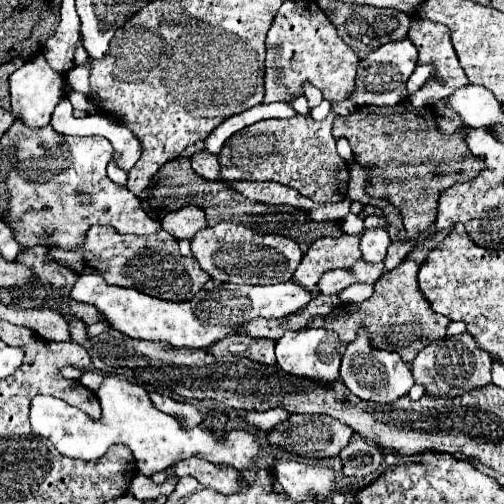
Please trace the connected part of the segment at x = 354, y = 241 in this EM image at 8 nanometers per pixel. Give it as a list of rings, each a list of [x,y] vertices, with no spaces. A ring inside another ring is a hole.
[[[342,235],[342,237],[324,237],[310,245],[308,253],[302,257],[292,281],[300,287],[314,291],[320,275],[328,269],[350,269],[356,259],[360,259],[360,237],[356,235]]]

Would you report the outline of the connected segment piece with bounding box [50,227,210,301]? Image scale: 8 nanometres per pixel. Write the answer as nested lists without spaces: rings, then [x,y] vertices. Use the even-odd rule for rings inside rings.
[[[92,227],[88,229],[84,245],[70,251],[50,249],[50,257],[62,261],[78,275],[98,273],[106,279],[108,285],[132,287],[166,301],[188,301],[210,279],[200,269],[194,257],[180,255],[178,241],[166,231],[140,237],[140,235],[120,235],[112,227]]]

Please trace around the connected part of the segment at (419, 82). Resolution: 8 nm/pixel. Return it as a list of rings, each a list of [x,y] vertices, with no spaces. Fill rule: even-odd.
[[[418,65],[406,83],[408,93],[416,93],[424,83],[428,83],[428,79],[432,77],[432,71],[436,71],[432,65]]]

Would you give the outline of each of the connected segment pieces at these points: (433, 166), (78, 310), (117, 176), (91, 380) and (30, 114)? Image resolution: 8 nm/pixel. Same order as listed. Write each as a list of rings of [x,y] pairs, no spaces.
[[[404,99],[404,101],[400,101],[400,105],[392,105],[392,107],[376,107],[376,105],[358,107],[352,115],[346,115],[346,117],[340,117],[334,121],[332,135],[334,135],[334,139],[348,137],[356,161],[360,165],[374,167],[370,173],[370,183],[366,187],[366,193],[370,197],[386,197],[400,211],[408,237],[414,237],[420,231],[430,231],[430,227],[436,219],[436,207],[438,207],[440,193],[446,187],[452,187],[454,183],[464,183],[464,181],[476,179],[484,167],[482,159],[474,157],[472,151],[468,149],[464,129],[458,129],[452,135],[446,135],[436,123],[434,109],[428,105],[416,109],[410,103],[410,99]]]
[[[76,301],[70,303],[68,311],[70,311],[72,315],[84,319],[84,321],[90,323],[90,325],[92,325],[92,323],[98,323],[99,320],[101,321],[104,319],[103,316],[99,314],[96,307],[92,307],[92,305],[84,305],[84,303],[76,303]]]
[[[110,161],[110,165],[108,165],[108,177],[110,177],[116,185],[124,185],[124,187],[126,187],[128,173],[126,173],[126,171],[122,171],[120,167],[116,167],[116,165],[114,165],[114,161]]]
[[[88,369],[88,371],[84,371],[84,373],[82,373],[82,377],[80,377],[78,381],[80,381],[84,387],[88,387],[90,391],[96,391],[96,389],[100,387],[102,379],[104,379],[104,377],[102,377],[100,373],[96,373],[96,371],[90,371],[90,369]]]
[[[38,55],[30,61],[26,61],[20,69],[16,69],[10,75],[10,101],[12,111],[18,119],[22,119],[30,127],[44,127],[50,123],[50,115],[56,107],[56,103],[64,97],[64,77],[56,73],[44,59],[44,55]]]

